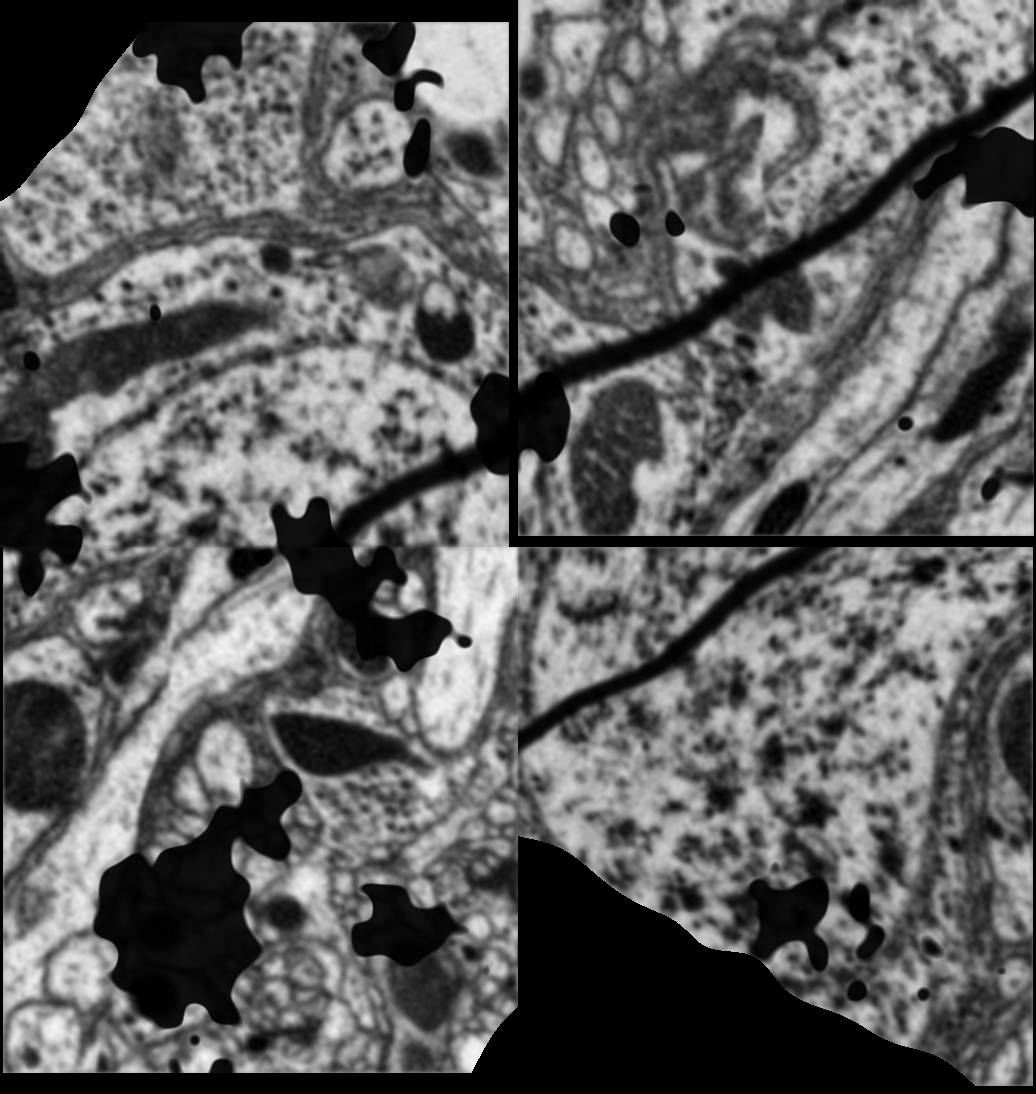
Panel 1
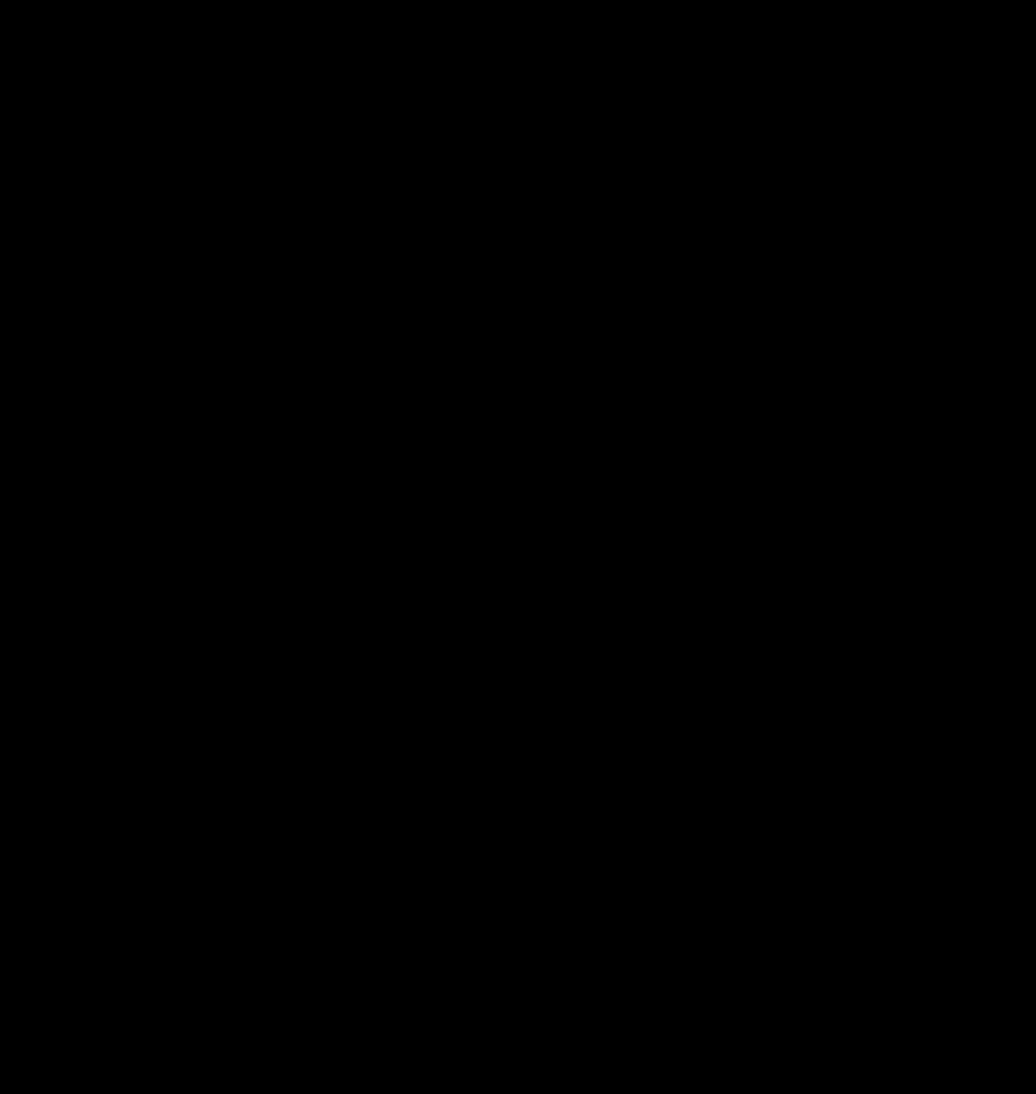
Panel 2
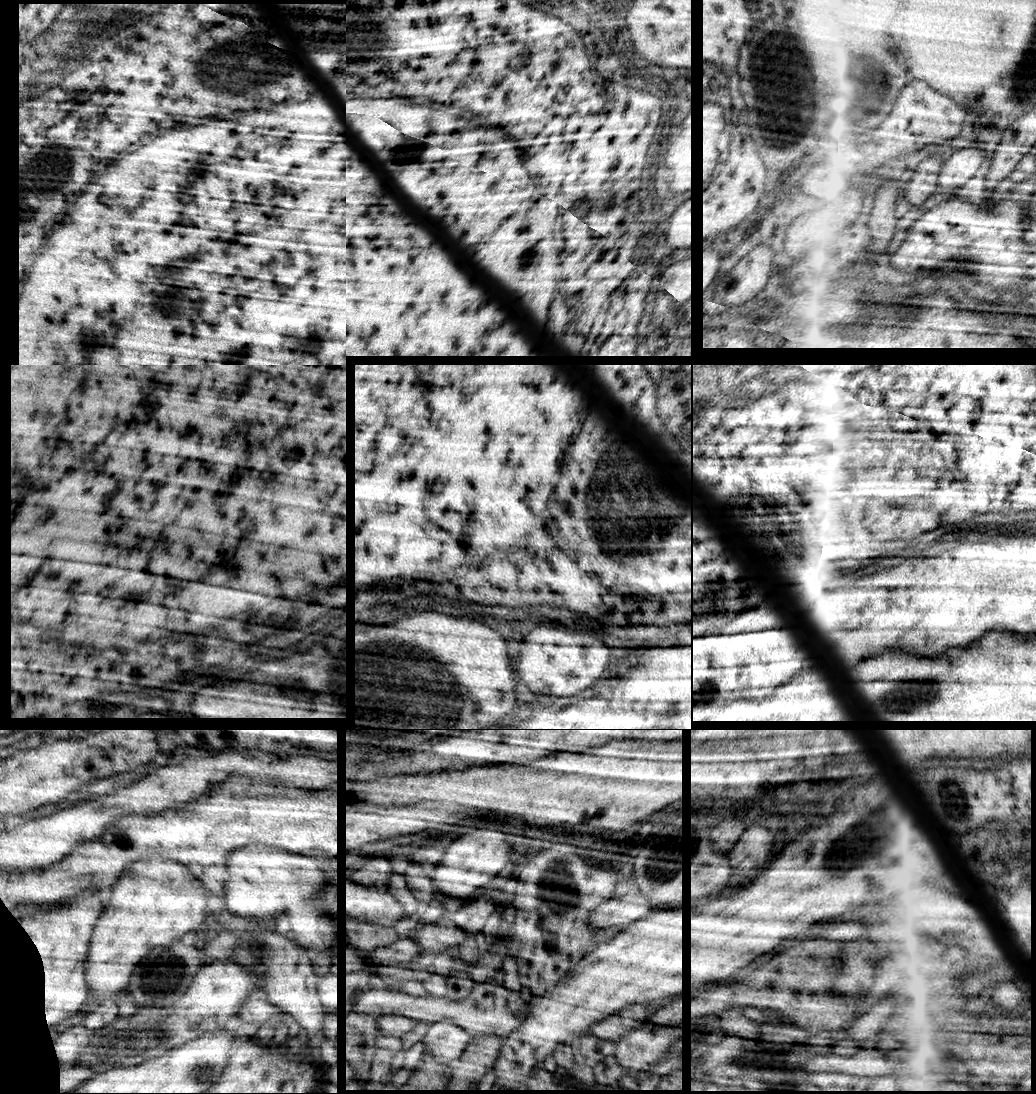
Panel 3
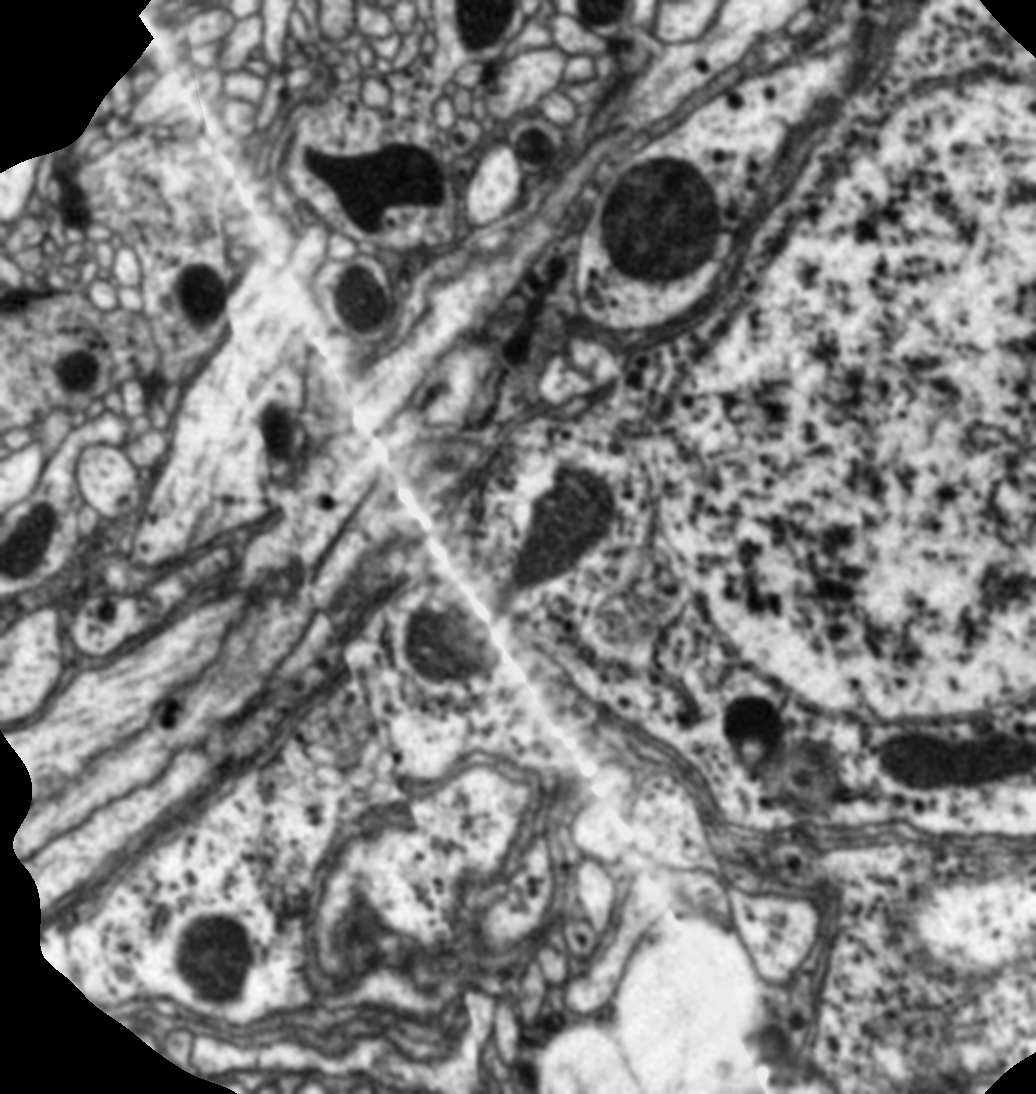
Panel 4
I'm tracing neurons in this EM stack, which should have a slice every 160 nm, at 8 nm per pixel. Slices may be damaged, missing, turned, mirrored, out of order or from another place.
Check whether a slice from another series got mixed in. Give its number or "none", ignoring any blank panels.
none

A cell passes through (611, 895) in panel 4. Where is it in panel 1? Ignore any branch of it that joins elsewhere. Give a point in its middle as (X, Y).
(592, 163)

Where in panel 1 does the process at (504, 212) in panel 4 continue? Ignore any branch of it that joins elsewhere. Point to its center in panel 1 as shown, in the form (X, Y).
(224, 758)

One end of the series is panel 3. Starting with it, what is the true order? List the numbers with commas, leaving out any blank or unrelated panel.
3, 1, 4

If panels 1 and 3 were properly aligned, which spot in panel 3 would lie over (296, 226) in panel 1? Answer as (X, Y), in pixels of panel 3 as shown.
(591, 36)

